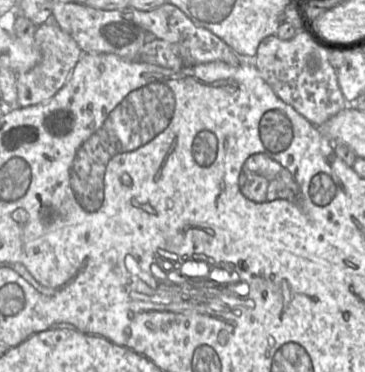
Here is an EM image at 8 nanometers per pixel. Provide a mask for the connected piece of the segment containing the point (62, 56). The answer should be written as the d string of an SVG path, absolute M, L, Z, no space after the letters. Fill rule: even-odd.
M42 24L38 26L34 34L34 43L39 47L42 57L40 62L29 71L17 76L17 107L28 107L46 102L52 98L66 83L72 70L81 58L83 51L77 42L58 24Z

